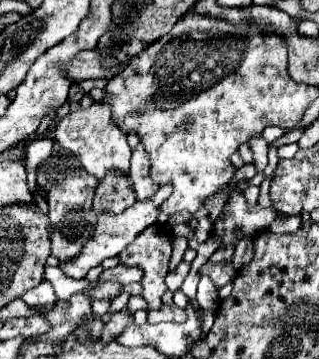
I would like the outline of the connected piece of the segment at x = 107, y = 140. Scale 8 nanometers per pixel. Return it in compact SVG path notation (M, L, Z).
M94 101L90 107L86 109L78 109L68 113L54 129L54 139L56 143L74 153L80 161L80 165L90 171L90 175L94 175L98 181L104 177L104 173L108 169L118 169L122 173L128 171L130 167L130 147L126 143L126 135L124 131L112 121L110 117L110 105L102 103L102 101Z

